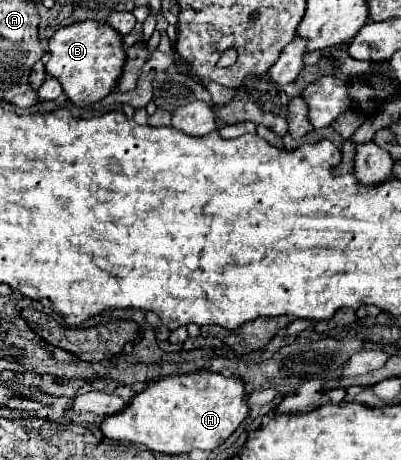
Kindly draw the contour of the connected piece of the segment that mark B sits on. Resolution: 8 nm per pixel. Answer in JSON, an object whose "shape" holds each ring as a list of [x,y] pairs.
{"shape":[[[82,21],[58,29],[48,41],[46,75],[60,81],[64,95],[78,107],[86,107],[104,99],[118,83],[126,53],[122,49],[122,35],[108,23]]]}

